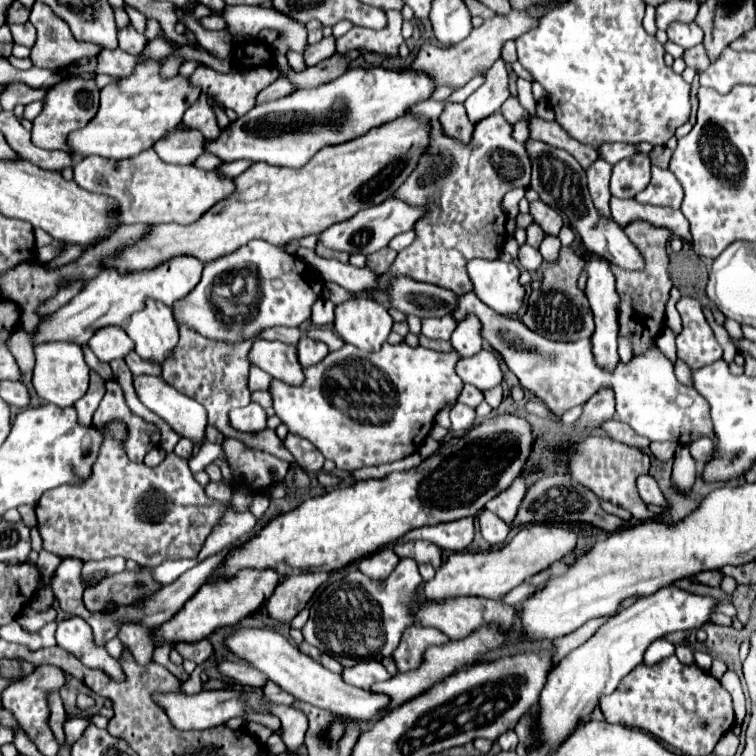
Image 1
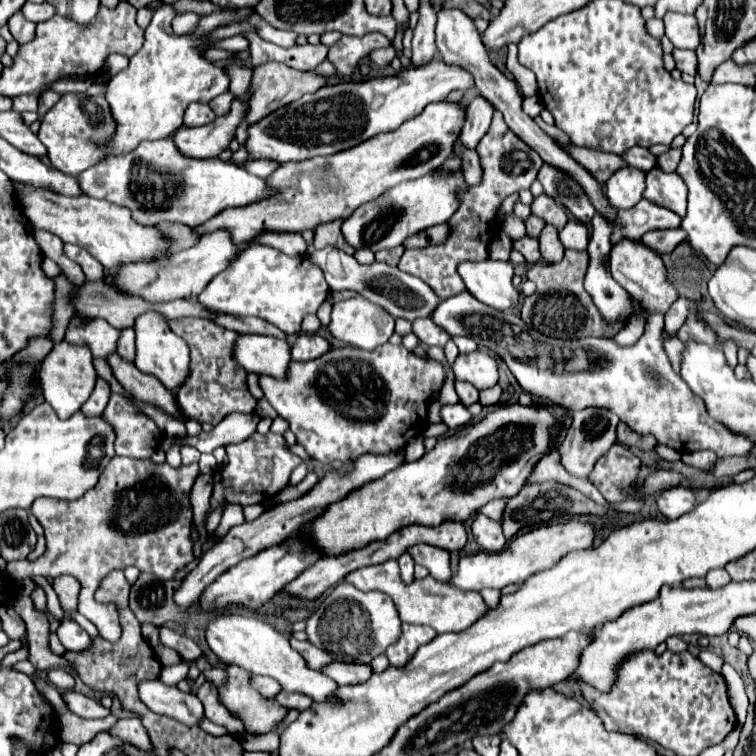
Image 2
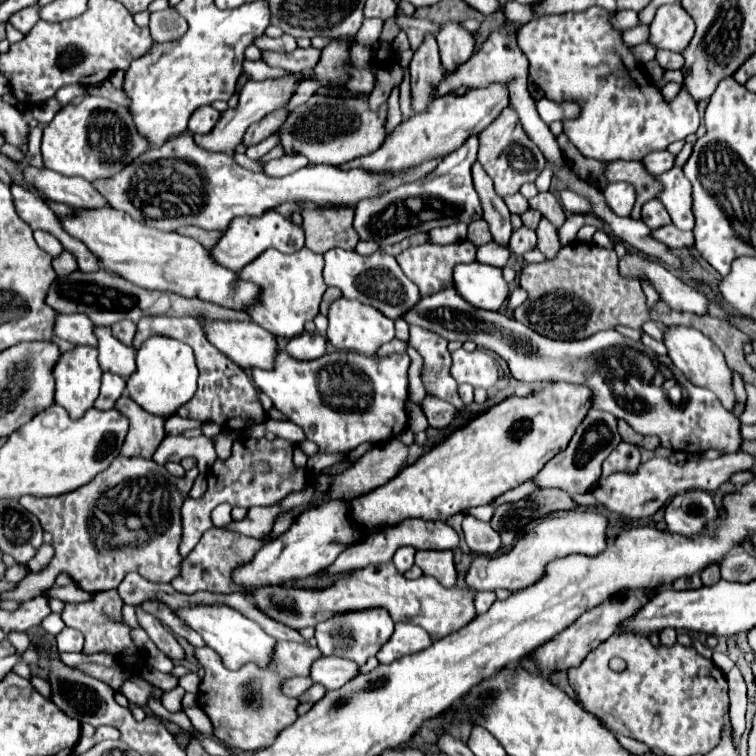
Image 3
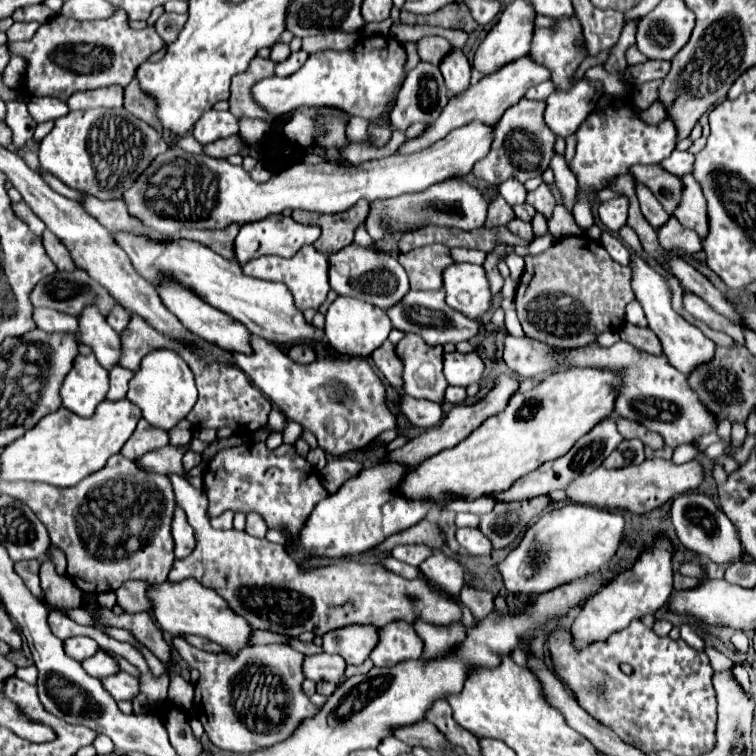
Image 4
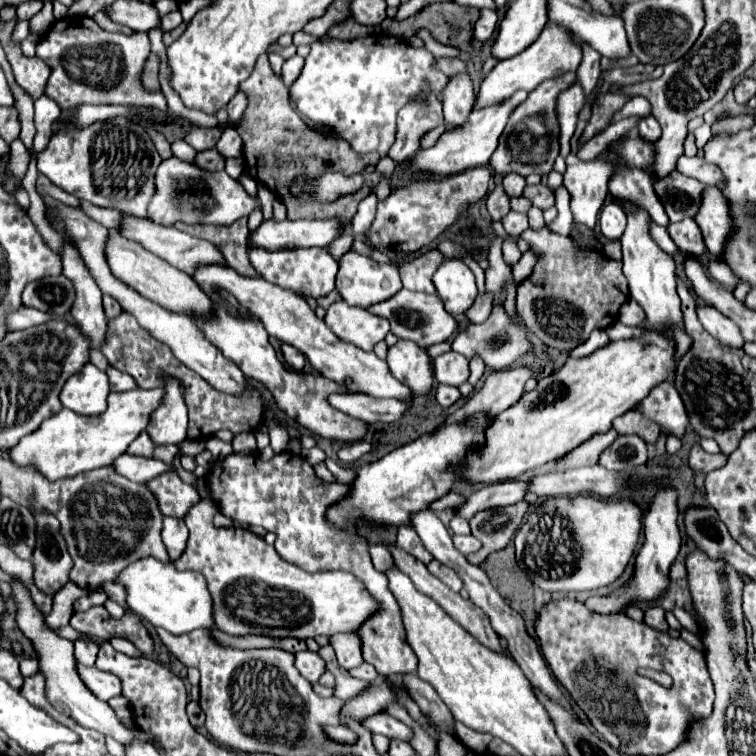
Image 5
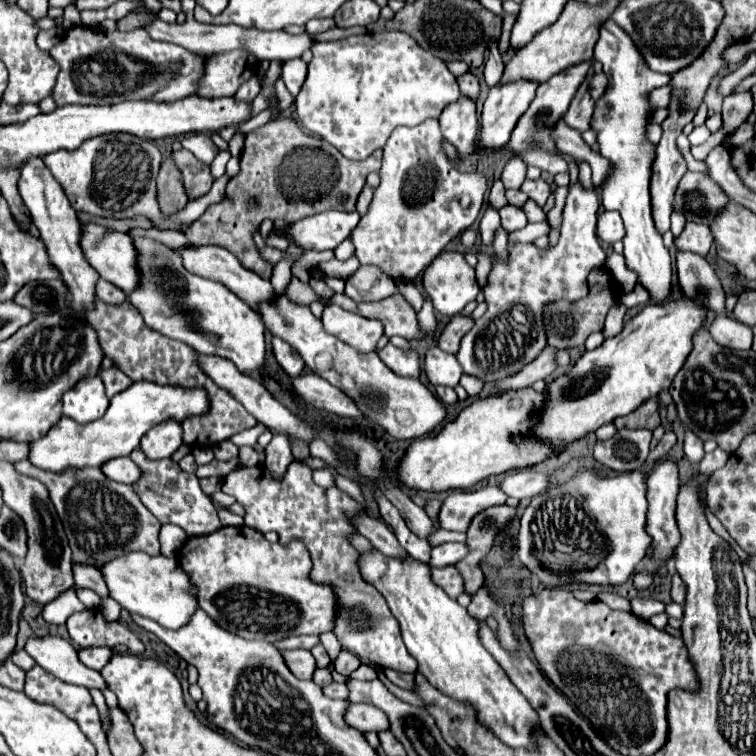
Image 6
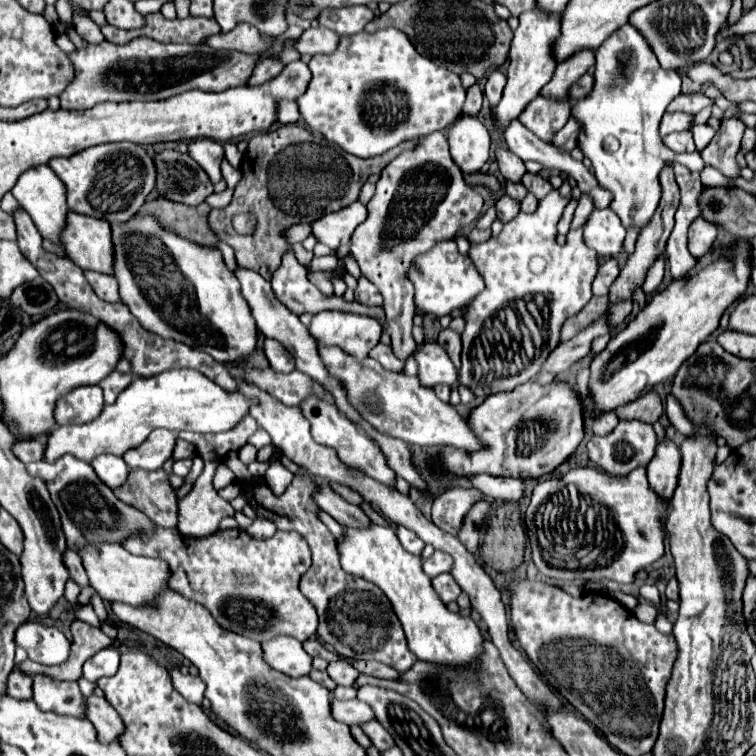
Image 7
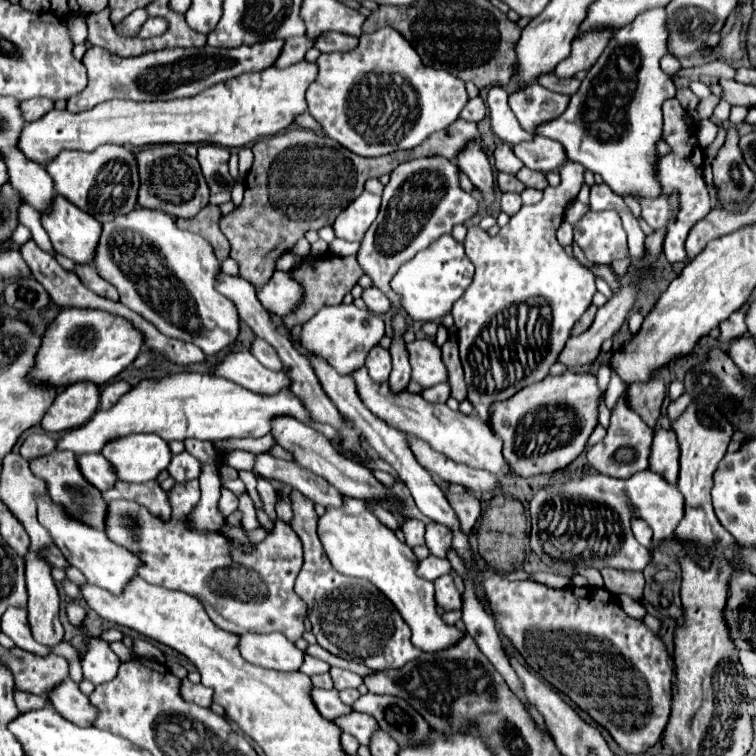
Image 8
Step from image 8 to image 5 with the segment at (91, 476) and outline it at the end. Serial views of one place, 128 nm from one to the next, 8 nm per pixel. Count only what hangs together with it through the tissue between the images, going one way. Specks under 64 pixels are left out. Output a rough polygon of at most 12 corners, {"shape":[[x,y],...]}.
{"shape":[[122,454],[112,464],[132,482],[144,484],[164,472],[152,458]]}

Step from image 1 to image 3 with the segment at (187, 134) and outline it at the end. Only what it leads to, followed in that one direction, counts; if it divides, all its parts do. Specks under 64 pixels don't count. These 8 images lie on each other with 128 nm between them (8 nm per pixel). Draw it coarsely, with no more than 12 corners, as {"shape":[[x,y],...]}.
{"shape":[[314,70],[248,80],[200,148],[230,152],[246,128],[282,108]]}

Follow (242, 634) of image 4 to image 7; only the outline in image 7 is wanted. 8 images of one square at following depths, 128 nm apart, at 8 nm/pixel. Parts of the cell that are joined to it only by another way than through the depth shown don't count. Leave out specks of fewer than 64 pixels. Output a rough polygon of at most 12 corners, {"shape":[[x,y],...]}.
{"shape":[[120,544],[78,556],[102,600],[150,604],[168,588],[168,564]]}

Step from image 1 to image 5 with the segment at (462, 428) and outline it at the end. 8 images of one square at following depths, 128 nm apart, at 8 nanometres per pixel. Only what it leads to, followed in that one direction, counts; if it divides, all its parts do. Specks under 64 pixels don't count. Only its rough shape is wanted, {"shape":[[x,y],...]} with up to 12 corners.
{"shape":[[360,394],[328,404],[368,424],[400,420],[408,404]]}

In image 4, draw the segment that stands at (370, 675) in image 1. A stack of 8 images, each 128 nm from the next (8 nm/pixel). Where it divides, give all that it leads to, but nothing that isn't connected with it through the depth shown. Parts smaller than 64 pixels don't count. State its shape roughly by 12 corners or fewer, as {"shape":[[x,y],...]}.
{"shape":[[304,656],[304,676],[338,684],[346,666],[340,656]]}

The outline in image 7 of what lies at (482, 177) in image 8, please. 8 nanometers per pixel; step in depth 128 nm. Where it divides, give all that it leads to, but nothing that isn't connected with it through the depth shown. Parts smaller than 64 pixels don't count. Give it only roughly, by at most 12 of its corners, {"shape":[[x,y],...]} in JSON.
{"shape":[[462,116],[448,128],[450,154],[464,174],[488,160],[486,126]]}

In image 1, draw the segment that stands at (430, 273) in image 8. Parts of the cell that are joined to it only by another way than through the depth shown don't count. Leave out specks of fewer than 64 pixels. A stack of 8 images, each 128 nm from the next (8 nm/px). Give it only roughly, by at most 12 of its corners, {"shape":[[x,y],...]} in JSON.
{"shape":[[470,260],[474,294],[500,314],[524,302],[514,262]]}

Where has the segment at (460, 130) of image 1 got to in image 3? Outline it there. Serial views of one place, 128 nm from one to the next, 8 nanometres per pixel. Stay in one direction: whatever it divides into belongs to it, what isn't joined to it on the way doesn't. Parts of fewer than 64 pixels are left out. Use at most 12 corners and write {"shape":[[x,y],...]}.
{"shape":[[472,168],[484,220],[492,240],[508,246],[512,234],[510,212],[496,196],[492,178]]}

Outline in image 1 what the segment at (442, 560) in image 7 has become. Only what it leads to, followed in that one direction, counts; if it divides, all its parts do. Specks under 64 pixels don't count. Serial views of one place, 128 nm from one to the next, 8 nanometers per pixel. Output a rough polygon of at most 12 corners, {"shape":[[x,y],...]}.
{"shape":[[488,510],[480,512],[480,534],[502,544],[510,526]]}

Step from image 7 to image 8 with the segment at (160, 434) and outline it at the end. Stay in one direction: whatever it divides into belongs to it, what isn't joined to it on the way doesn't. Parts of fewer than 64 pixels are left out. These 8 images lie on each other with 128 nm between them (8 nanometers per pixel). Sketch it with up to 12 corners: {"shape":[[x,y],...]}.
{"shape":[[152,434],[110,440],[102,456],[118,480],[156,480],[172,458]]}

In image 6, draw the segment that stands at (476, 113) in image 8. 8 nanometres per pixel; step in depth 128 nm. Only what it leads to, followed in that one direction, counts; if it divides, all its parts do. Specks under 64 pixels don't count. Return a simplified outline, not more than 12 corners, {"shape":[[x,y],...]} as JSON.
{"shape":[[472,72],[458,78],[460,92],[478,100],[480,86]]}

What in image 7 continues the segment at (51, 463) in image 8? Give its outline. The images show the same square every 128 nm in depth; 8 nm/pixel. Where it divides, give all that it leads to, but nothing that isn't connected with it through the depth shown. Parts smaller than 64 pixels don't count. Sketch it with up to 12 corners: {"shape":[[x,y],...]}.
{"shape":[[62,456],[28,474],[48,484],[68,548],[150,532],[92,466]]}

